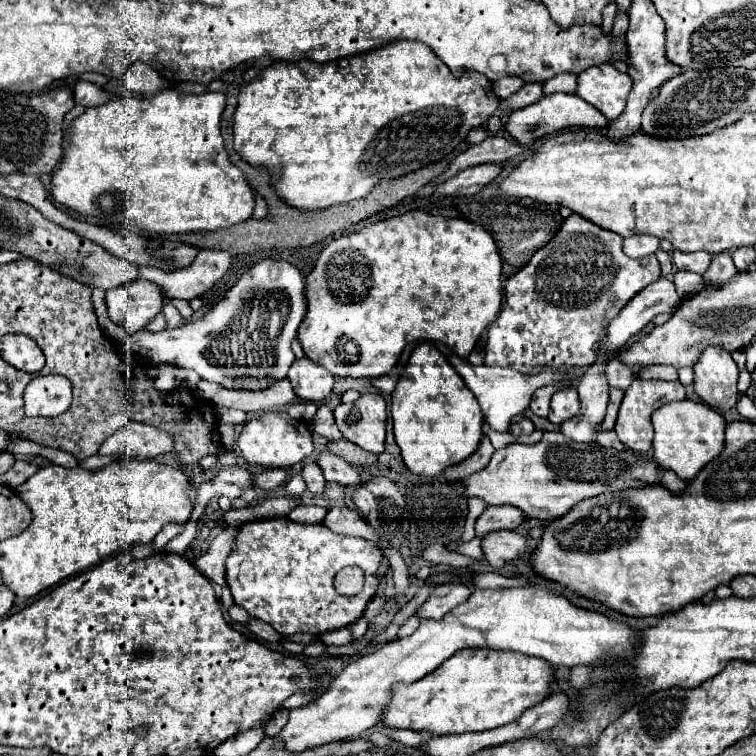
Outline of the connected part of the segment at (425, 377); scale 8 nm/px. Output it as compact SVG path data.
M421 343L413 349L405 373L393 391L391 417L403 461L417 475L435 477L447 467L461 463L477 449L483 437L483 413L479 403L475 403L475 395L471 395L451 363L431 343Z

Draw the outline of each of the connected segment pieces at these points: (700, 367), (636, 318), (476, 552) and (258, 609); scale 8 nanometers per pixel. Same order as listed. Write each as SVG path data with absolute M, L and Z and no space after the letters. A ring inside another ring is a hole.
M707 347L695 363L695 393L715 411L729 411L737 405L739 367L723 347Z
M657 279L651 287L639 291L639 295L635 295L631 303L627 303L627 307L623 307L623 311L611 321L603 349L619 353L631 335L639 333L659 313L673 313L679 301L681 299L677 297L671 279Z
M475 537L473 541L467 541L463 543L461 547L453 547L453 545L447 545L447 549L453 549L457 553L463 553L467 557L473 557L473 559L483 559L483 549L481 549L481 539Z
M275 517L275 519L253 521L241 527L241 533L237 537L237 547L227 557L225 569L227 569L227 585L231 589L233 601L239 607L243 607L251 617L267 621L281 635L293 635L293 633L321 635L327 631L347 627L361 617L365 605L369 603L369 599L375 595L377 589L379 561L381 561L381 551L375 547L373 541L361 537L337 535L325 525L299 525L289 521L287 517ZM347 565L359 565L365 571L365 585L353 597L337 593L333 585L335 575Z

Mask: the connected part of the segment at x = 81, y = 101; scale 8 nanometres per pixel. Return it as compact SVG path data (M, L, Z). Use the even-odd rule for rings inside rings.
M79 81L73 89L73 97L75 97L75 103L77 105L83 105L83 107L91 107L91 105L101 105L103 101L109 101L109 95L93 85L93 83L87 83L87 81Z

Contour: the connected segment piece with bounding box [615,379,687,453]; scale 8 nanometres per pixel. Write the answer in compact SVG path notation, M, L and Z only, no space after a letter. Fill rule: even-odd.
M635 379L629 389L625 391L621 409L619 409L619 417L615 423L615 433L619 435L619 439L635 453L647 453L651 449L653 443L653 427L651 427L651 413L665 405L667 401L683 401L685 399L685 387L681 385L681 381L661 381L661 379Z

